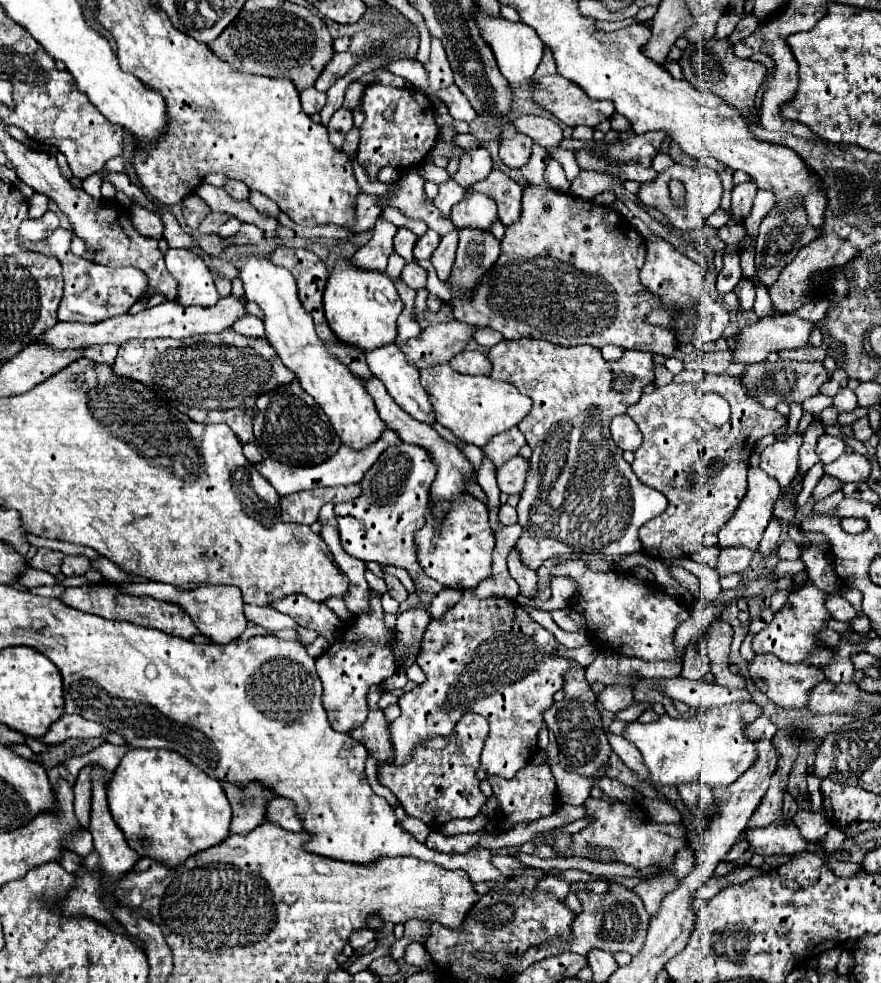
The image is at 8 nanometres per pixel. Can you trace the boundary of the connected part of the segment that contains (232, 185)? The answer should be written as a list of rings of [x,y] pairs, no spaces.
[[[228,179],[228,183],[224,185],[224,189],[226,189],[228,195],[234,197],[236,201],[244,201],[244,199],[248,199],[248,195],[250,195],[250,189],[246,187],[246,183],[234,181],[234,179]]]

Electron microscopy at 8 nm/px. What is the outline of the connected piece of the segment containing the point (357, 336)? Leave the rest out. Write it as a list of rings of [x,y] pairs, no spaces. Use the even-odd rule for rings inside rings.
[[[346,257],[336,261],[324,289],[324,313],[338,339],[364,351],[392,343],[396,335],[396,319],[402,311],[404,303],[386,273],[354,267]]]

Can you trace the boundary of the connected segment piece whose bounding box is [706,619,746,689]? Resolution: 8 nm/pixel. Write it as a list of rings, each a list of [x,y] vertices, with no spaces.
[[[718,619],[716,623],[708,627],[708,639],[706,639],[706,653],[712,663],[714,683],[724,687],[736,687],[743,689],[746,686],[744,677],[734,674],[729,669],[730,641],[732,641],[732,625]]]

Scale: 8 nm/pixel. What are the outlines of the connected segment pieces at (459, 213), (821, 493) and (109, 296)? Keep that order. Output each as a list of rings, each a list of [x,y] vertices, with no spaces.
[[[466,193],[460,203],[452,207],[450,221],[458,229],[480,229],[490,231],[494,221],[498,219],[496,203],[482,193]]]
[[[824,475],[820,481],[818,481],[818,485],[814,487],[814,491],[812,491],[812,497],[818,501],[818,499],[824,499],[824,497],[828,497],[828,495],[832,495],[834,491],[838,491],[842,487],[842,483],[838,481],[838,479],[834,479],[832,475]]]
[[[58,227],[50,237],[42,241],[28,241],[20,237],[18,245],[24,251],[38,251],[44,255],[54,255],[64,273],[64,295],[58,307],[58,321],[80,321],[80,323],[100,323],[102,319],[110,319],[114,315],[126,313],[146,291],[148,291],[148,277],[136,267],[110,267],[102,263],[92,263],[88,259],[76,257],[70,251],[74,231]]]

